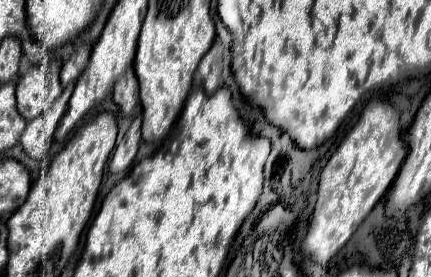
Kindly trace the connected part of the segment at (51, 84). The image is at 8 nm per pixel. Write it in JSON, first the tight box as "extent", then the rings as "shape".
{"extent":[17,59,61,121],"shape":[[[49,59],[47,63],[39,63],[29,67],[17,81],[17,109],[19,113],[31,121],[37,115],[41,115],[43,111],[47,111],[51,107],[51,103],[61,95],[61,83],[59,83],[59,69],[61,69],[61,61],[59,59]]]}

